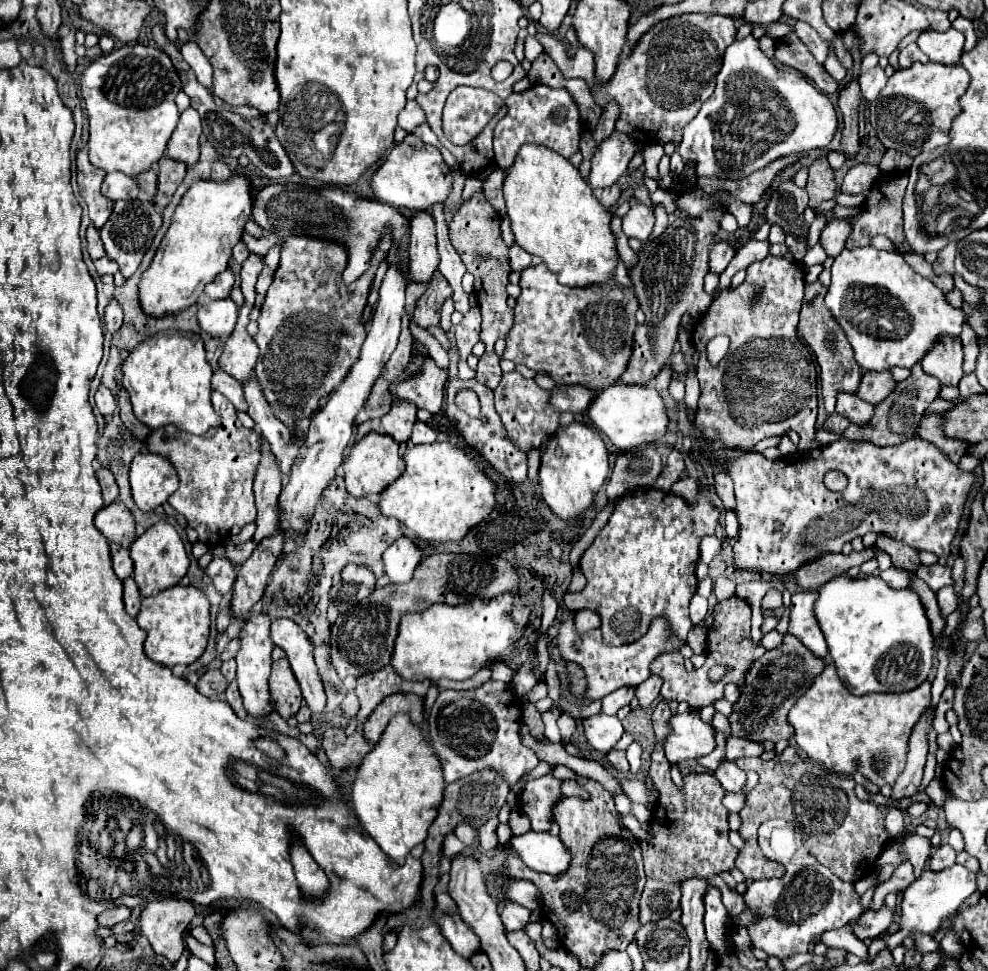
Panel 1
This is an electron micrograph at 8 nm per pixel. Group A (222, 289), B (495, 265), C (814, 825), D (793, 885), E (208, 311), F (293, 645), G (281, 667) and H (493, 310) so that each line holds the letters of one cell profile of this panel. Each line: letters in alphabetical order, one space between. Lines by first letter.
A
B H
C
D
E
F
G

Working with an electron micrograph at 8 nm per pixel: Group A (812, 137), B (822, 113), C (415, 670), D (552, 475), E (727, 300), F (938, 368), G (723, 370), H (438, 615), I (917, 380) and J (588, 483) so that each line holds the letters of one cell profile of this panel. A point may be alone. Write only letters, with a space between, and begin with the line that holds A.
A B
C H
D J
E G
F
I

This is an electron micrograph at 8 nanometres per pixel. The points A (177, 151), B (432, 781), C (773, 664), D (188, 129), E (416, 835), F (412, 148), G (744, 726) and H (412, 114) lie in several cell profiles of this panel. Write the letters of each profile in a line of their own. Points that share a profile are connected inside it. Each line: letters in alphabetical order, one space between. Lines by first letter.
A D
B E
C G
F
H

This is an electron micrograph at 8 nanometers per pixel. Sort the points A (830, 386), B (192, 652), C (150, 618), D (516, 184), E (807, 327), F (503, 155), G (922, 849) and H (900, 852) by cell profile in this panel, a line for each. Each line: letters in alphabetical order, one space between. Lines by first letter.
A E
B C
D
F
G H

